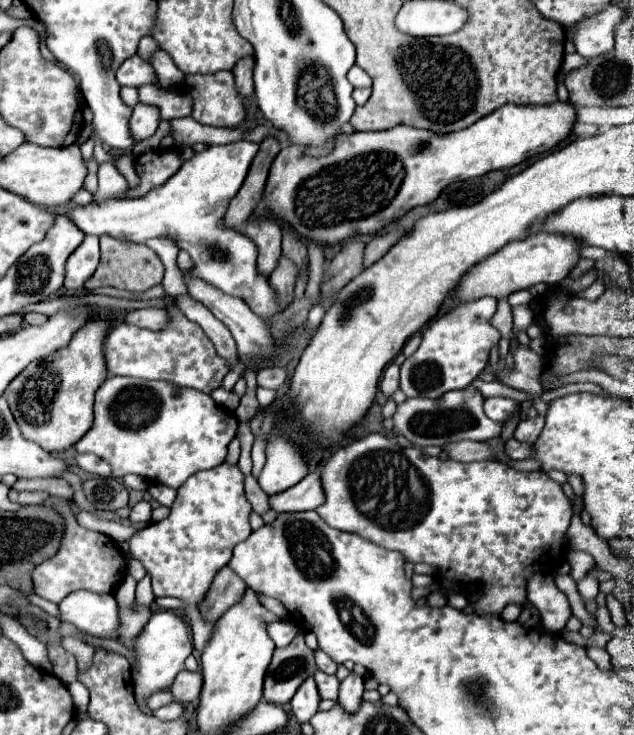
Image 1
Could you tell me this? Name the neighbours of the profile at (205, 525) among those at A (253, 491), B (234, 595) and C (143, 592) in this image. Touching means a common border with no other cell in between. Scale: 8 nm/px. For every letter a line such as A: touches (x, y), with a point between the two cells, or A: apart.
A: touches (245, 495)
B: touches (205, 596)
C: touches (151, 584)

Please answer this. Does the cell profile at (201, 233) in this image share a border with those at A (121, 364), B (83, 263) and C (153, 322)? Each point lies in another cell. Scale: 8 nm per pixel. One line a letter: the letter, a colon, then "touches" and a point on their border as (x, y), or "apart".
A: apart
B: touches (92, 234)
C: apart

